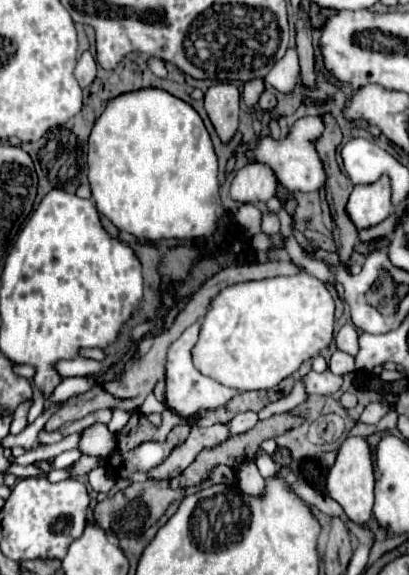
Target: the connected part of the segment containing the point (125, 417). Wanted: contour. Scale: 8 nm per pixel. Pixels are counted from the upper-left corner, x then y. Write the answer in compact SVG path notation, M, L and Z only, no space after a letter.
M116 409L113 412L112 419L107 423L108 429L112 433L119 432L119 430L121 430L127 424L130 417L130 412Z

